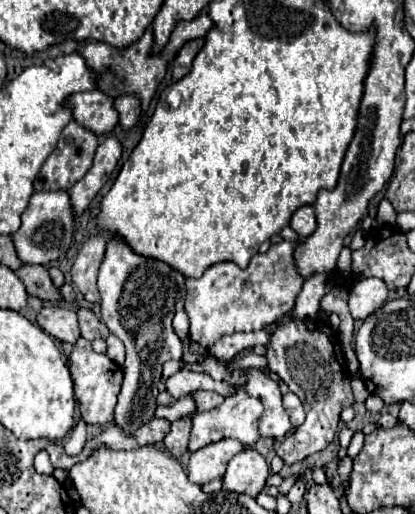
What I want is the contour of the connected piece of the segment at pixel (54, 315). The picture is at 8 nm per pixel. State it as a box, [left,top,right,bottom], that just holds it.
[36,305,80,343]

